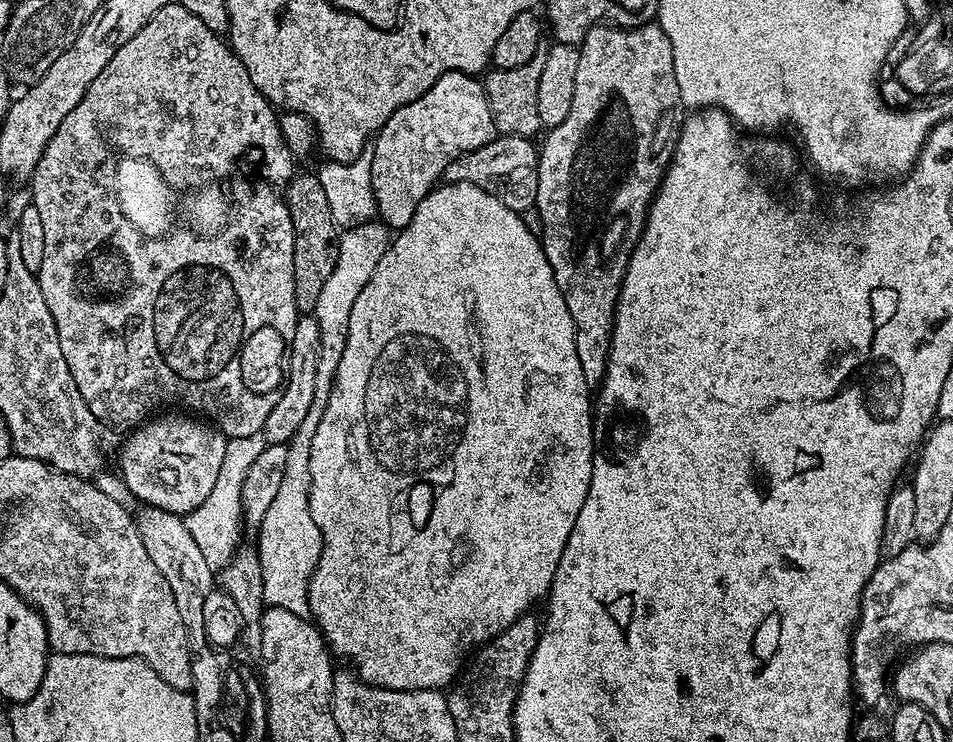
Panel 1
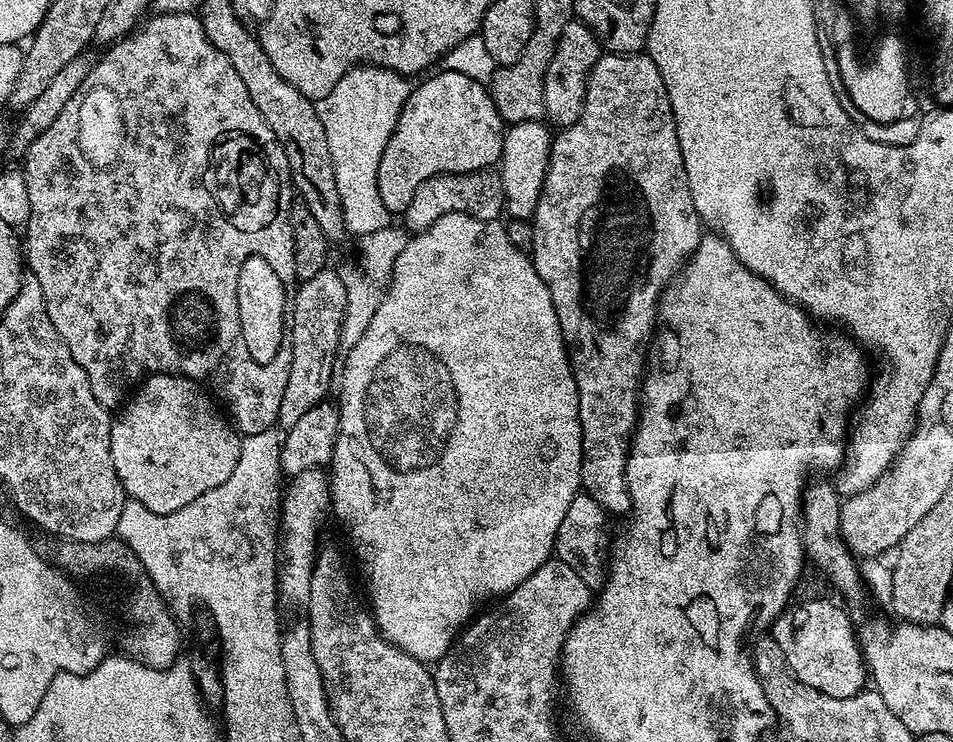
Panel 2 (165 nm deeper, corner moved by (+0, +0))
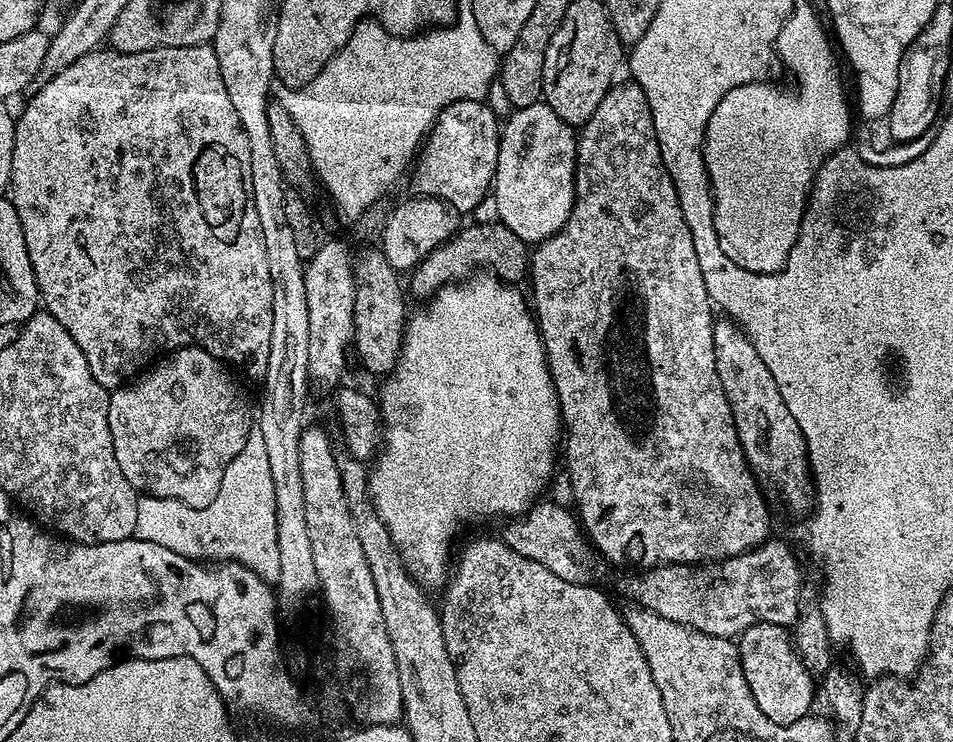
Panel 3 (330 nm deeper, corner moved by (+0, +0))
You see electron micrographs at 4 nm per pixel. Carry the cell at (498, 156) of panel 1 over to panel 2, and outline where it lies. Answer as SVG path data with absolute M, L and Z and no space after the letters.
M495 171L482 172L441 172L434 178L426 178L418 190L414 190L414 198L410 198L410 206L402 213L402 224L409 233L415 234L426 230L442 218L442 214L465 212L479 220L500 220L504 212L504 195L499 175Z

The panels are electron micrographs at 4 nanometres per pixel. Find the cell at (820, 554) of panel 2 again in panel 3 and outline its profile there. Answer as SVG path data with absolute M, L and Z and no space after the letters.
M717 319L712 329L718 382L722 382L748 467L757 481L768 479L769 486L780 495L781 502L790 511L807 513L814 504L814 485L812 467L808 465L806 438L798 422L794 422L794 414L786 410L786 402L782 402L782 394L778 394L774 374L770 374L758 350L754 350L754 342L750 342L735 320Z

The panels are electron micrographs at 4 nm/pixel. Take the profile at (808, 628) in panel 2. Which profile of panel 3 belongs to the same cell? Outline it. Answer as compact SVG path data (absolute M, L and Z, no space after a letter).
M758 622L740 633L738 637L740 665L746 674L750 694L758 702L758 710L770 718L770 722L789 724L798 722L813 711L812 683L814 677L802 658L796 653L789 629L783 624Z

